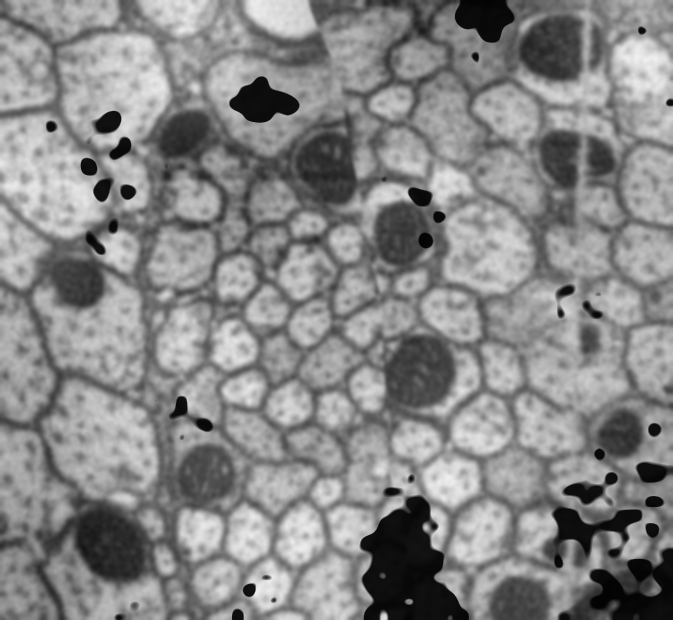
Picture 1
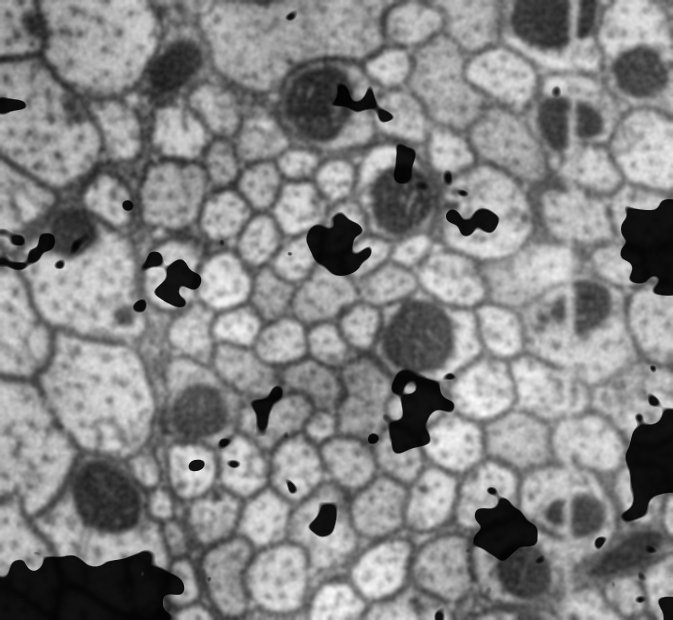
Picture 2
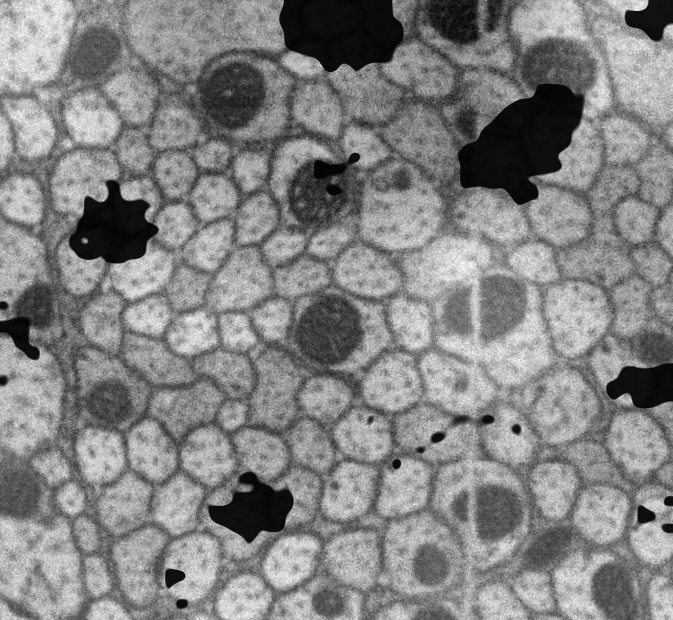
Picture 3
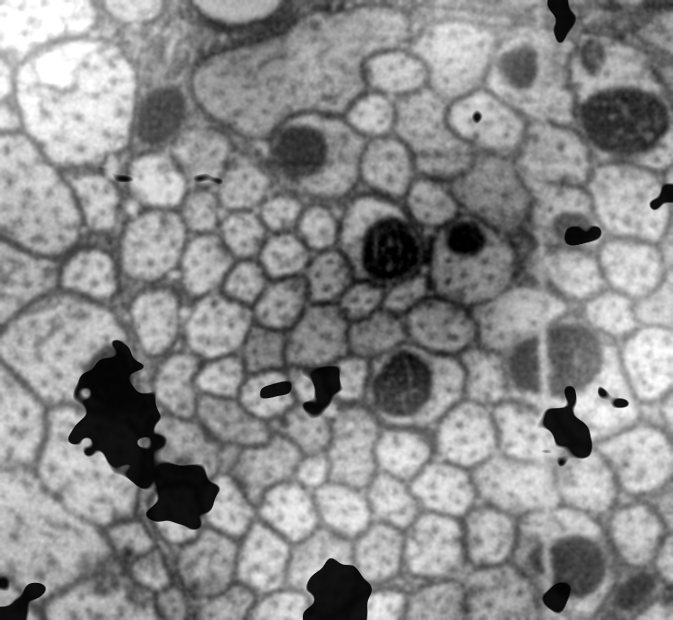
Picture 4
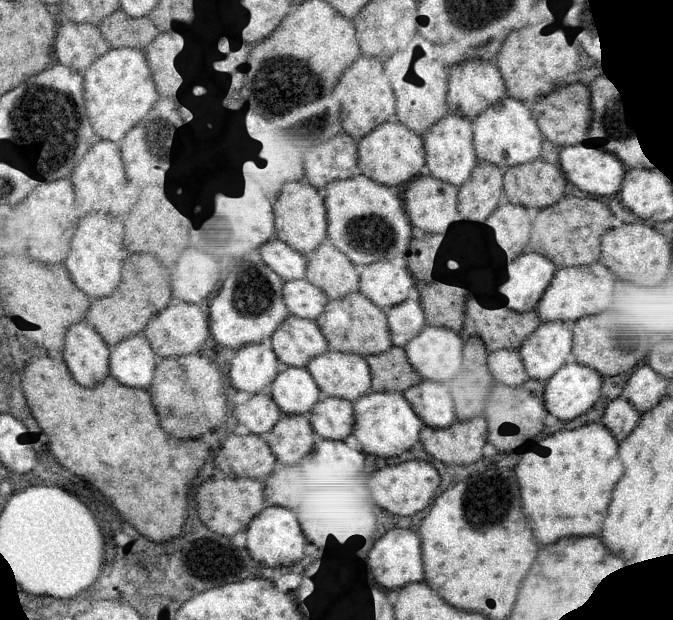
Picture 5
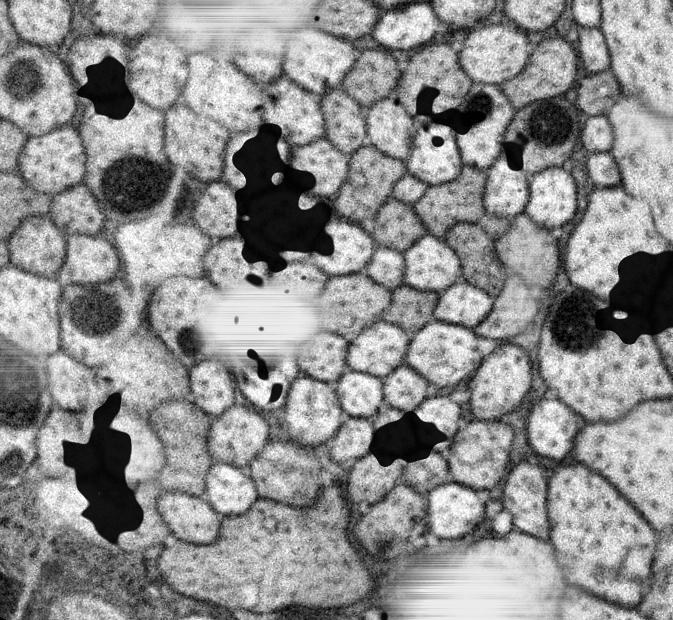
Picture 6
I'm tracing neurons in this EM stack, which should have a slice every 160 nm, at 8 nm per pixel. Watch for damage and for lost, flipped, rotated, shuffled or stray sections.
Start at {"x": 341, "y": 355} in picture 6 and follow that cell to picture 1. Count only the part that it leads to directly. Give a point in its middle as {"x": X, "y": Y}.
{"x": 357, "y": 285}

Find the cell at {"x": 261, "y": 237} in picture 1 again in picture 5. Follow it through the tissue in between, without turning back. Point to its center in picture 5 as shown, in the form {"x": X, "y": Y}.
{"x": 294, "y": 437}

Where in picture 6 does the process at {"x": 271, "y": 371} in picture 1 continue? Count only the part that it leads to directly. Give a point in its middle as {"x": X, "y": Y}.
{"x": 411, "y": 309}

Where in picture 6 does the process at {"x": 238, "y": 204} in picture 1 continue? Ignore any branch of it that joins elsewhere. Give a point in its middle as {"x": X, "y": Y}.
{"x": 425, "y": 468}

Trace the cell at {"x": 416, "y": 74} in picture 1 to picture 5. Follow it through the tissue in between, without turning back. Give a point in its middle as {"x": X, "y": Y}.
{"x": 88, "y": 358}

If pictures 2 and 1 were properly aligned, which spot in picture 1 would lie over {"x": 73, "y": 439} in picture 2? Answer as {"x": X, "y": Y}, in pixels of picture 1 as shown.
{"x": 84, "y": 499}

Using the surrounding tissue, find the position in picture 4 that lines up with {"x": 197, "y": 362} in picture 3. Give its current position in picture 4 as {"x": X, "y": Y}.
{"x": 268, "y": 421}

